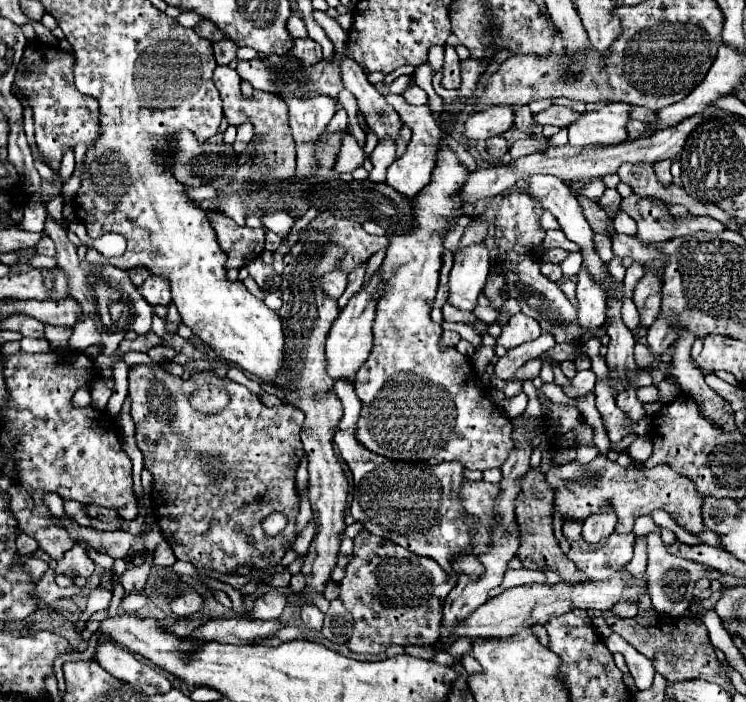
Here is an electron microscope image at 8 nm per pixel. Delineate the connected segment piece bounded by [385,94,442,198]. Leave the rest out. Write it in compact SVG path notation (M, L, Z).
M392 94L385 96L385 98L388 100L388 104L392 104L394 110L400 114L400 120L412 130L412 140L408 144L406 154L400 160L396 160L386 172L386 184L392 186L402 196L412 198L430 182L430 176L432 176L432 170L434 170L434 158L436 158L438 148L440 148L438 142L442 138L442 128L434 122L434 118L426 110L426 106L410 106L410 104L404 102L402 96L392 96Z

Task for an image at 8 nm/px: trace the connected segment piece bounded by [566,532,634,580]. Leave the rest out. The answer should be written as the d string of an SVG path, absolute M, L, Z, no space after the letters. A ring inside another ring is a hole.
M614 532L606 544L596 552L582 552L580 548L570 548L568 558L584 570L592 580L612 578L616 570L622 570L632 560L634 534L618 534Z

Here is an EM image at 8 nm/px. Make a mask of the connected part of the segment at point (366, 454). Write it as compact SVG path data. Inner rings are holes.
M338 380L334 382L334 394L338 394L344 406L344 416L336 428L334 442L354 476L354 496L350 506L354 520L362 522L366 530L376 536L388 538L414 554L434 558L450 576L456 576L452 570L452 558L460 552L472 552L470 528L476 524L476 518L462 512L458 498L464 478L460 462L442 462L436 466L422 462L396 462L366 450L354 438L362 408L354 386L346 380Z

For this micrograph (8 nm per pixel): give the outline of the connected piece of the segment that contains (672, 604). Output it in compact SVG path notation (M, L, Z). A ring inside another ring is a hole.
M658 534L648 536L648 568L646 568L646 582L648 582L648 594L652 598L652 606L658 612L666 612L670 616L684 616L690 608L692 590L700 578L708 580L720 580L720 572L714 568L708 568L704 564L696 564L692 560L682 560L666 552L662 540Z

